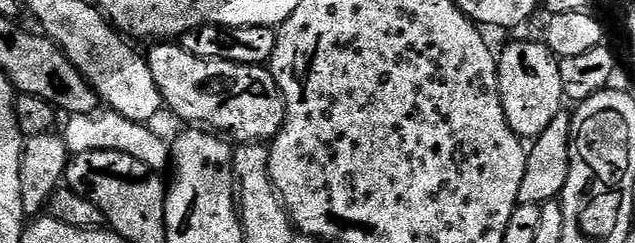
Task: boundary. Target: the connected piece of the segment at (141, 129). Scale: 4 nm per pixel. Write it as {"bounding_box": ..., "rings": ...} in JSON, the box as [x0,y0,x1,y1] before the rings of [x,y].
{"bounding_box":[62,108,170,172],"rings":[[[107,108],[101,109],[94,114],[74,114],[67,119],[68,123],[62,127],[64,143],[68,149],[69,155],[75,156],[85,154],[86,152],[126,152],[126,156],[134,156],[134,160],[142,160],[142,164],[146,164],[150,169],[157,172],[164,172],[170,166],[170,146],[167,141],[163,142],[158,135],[151,129],[151,125],[143,122],[135,122],[134,120],[126,120],[126,116],[122,116],[118,112]]]}

